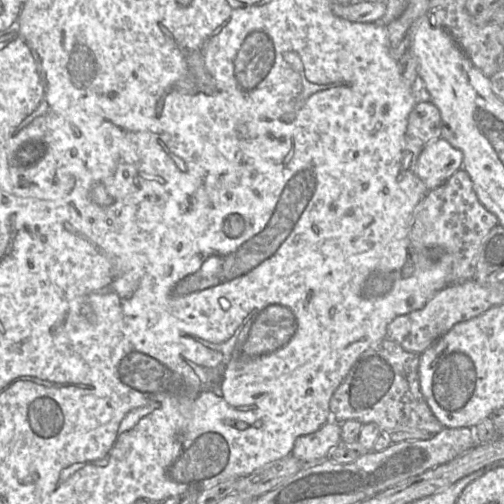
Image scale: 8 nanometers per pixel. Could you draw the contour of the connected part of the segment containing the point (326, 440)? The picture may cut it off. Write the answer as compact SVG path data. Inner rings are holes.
M330 419L317 431L299 436L291 454L304 464L328 460L330 452L341 440L341 423Z

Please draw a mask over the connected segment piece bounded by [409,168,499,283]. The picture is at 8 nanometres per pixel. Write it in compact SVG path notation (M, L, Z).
M463 169L456 171L445 183L441 184L422 198L416 206L410 230L410 243L415 249L429 249L438 247L448 253L453 261L454 282L473 279L476 273L479 249L489 231L497 226L497 217L488 211L479 201L469 174Z

